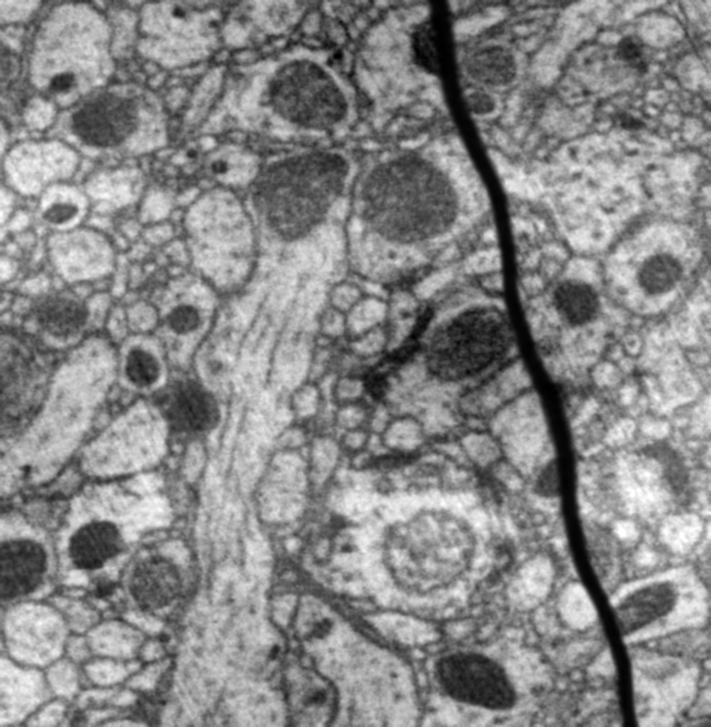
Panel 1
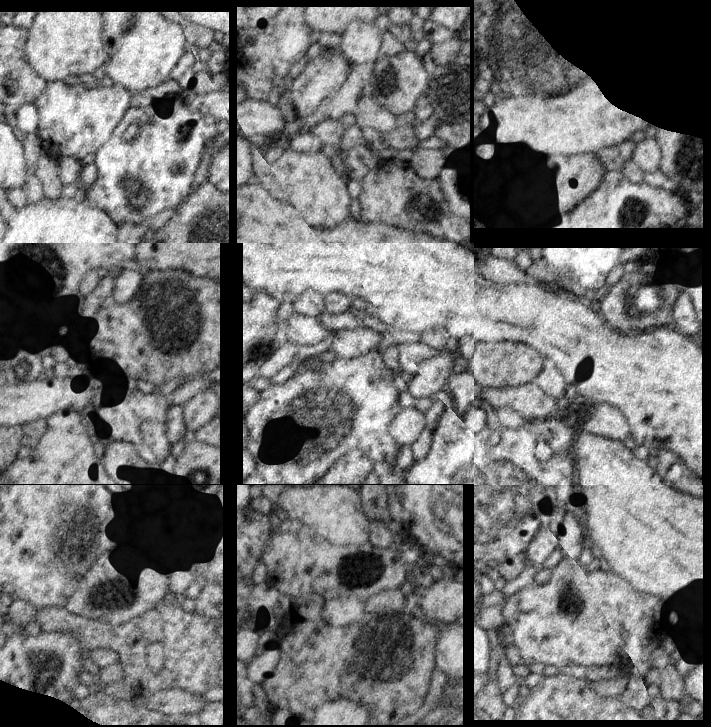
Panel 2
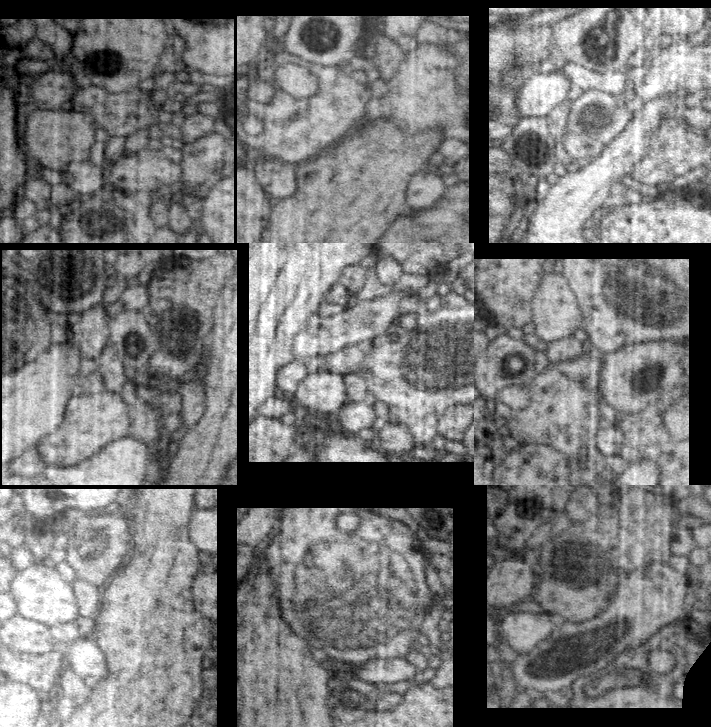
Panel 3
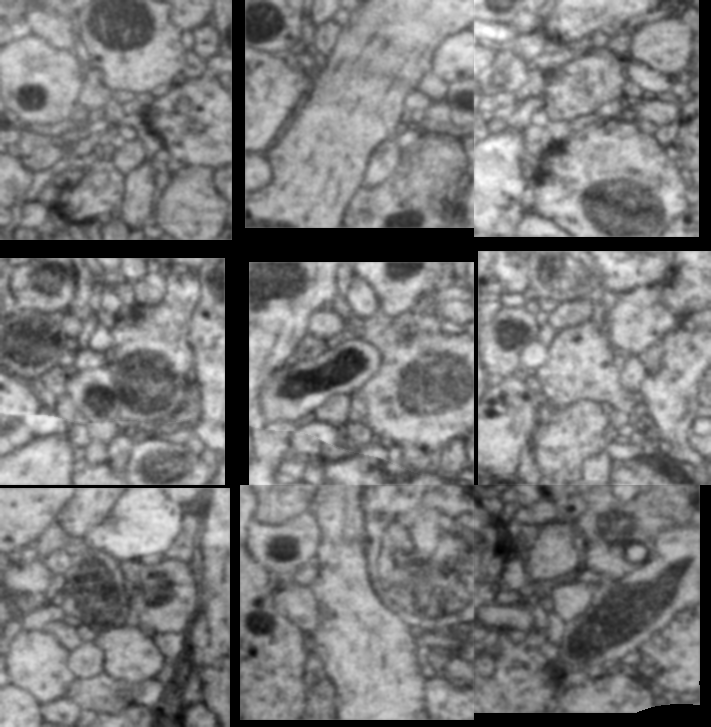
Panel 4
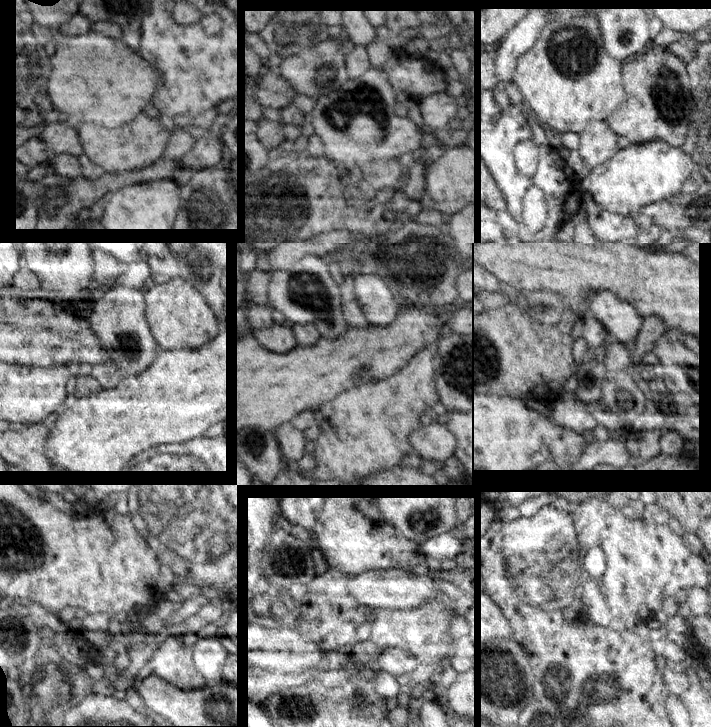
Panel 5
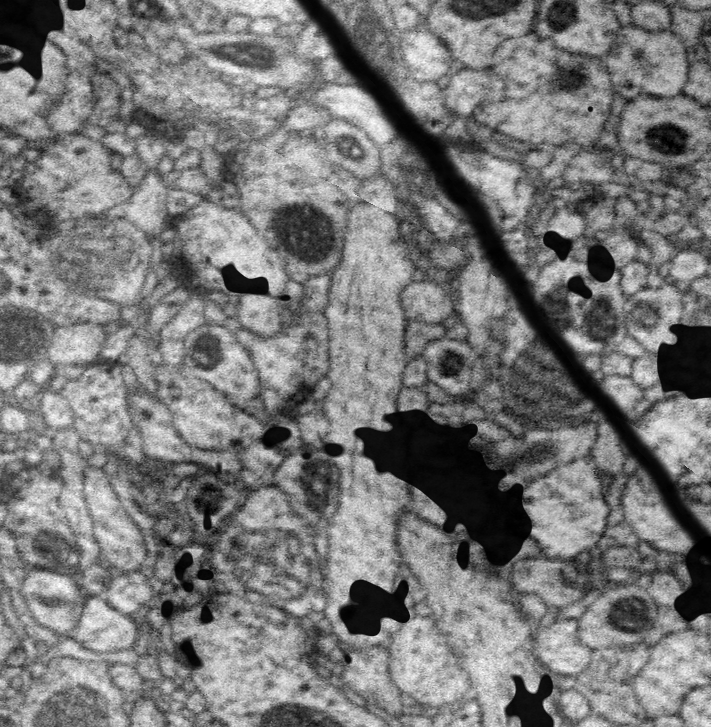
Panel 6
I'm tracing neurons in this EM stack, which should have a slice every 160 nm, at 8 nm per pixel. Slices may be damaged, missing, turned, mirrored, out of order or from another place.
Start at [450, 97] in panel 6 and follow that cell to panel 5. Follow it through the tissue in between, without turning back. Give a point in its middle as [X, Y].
[598, 145]

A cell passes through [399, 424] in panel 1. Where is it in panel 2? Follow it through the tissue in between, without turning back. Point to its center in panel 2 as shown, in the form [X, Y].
[404, 429]

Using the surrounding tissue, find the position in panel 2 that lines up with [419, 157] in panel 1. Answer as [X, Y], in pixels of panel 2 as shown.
[130, 299]

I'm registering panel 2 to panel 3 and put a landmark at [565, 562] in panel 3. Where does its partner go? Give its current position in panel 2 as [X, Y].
[383, 641]

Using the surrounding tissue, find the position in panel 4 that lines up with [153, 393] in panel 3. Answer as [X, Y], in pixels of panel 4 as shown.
[161, 441]

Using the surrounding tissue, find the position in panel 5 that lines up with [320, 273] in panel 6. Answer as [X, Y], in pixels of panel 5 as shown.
[431, 379]

